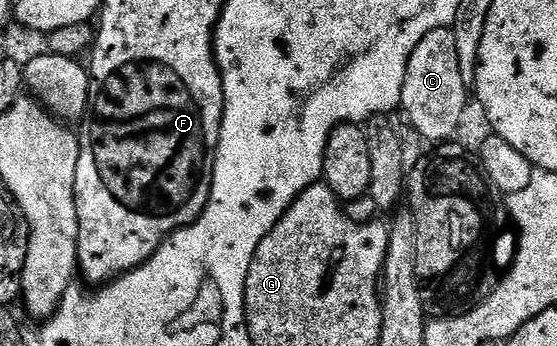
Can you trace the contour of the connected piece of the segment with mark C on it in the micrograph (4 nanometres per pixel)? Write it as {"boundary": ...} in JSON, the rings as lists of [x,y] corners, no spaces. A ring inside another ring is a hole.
{"boundary":[[[434,29],[407,59],[402,112],[407,112],[411,125],[427,141],[447,143],[456,136],[461,111],[469,102],[469,82],[461,75],[457,59],[457,39],[451,29]]]}

